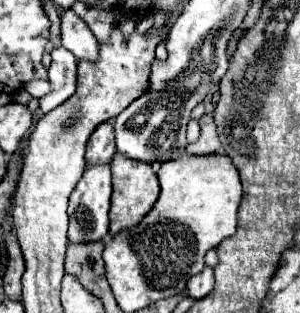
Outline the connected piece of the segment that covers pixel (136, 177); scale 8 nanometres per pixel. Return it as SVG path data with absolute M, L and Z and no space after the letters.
M114 154L112 162L112 206L110 206L110 234L116 236L120 230L130 230L138 226L142 218L154 208L160 186L154 170L144 162L134 162L122 154Z

